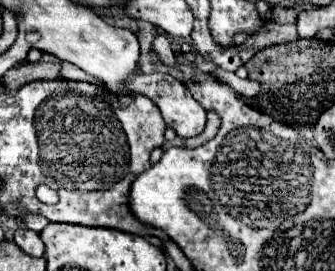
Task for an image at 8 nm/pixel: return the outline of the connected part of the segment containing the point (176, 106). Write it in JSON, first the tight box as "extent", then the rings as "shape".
{"extent":[124,73,206,139],"shape":[[[134,73],[124,81],[124,85],[126,85],[128,91],[138,91],[138,93],[148,95],[158,105],[158,109],[162,111],[162,117],[164,117],[166,125],[172,127],[178,137],[188,139],[188,137],[196,137],[204,131],[204,125],[206,125],[204,107],[200,103],[196,103],[194,97],[190,95],[190,91],[186,89],[186,85],[178,79],[174,79],[172,75],[168,75],[168,73],[152,73],[152,75]]]}

